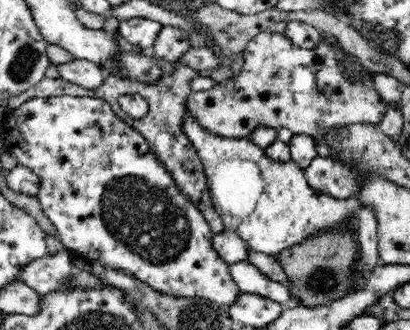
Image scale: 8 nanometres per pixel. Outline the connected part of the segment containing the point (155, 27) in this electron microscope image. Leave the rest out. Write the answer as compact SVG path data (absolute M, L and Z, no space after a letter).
M144 17L121 20L116 33L139 49L151 51L163 24Z

